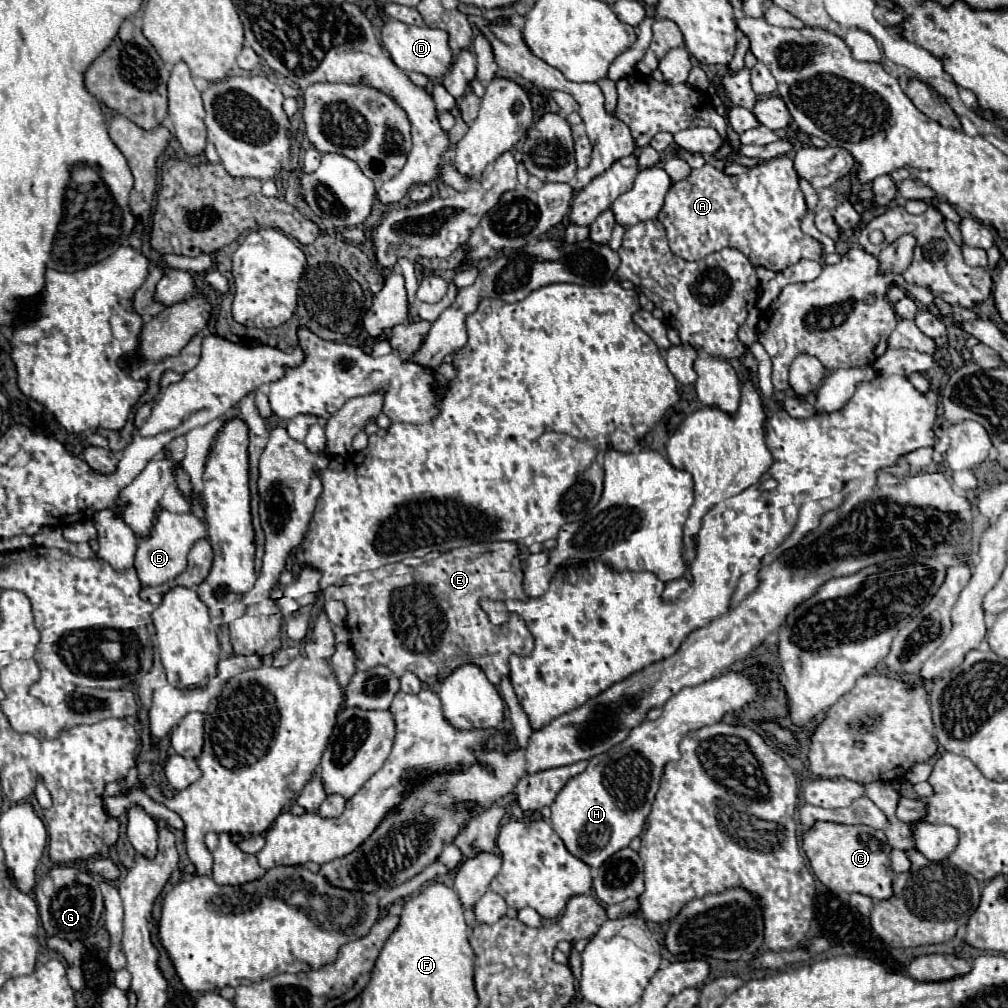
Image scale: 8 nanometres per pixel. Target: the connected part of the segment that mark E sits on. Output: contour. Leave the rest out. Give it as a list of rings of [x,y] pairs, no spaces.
[[[483,542],[483,544],[471,544],[471,546],[465,546],[465,548],[457,548],[457,550],[451,550],[451,552],[445,552],[441,554],[437,560],[427,560],[423,562],[421,566],[417,568],[411,568],[411,566],[405,566],[403,562],[395,562],[395,564],[387,564],[383,568],[377,568],[377,570],[367,570],[367,572],[359,572],[359,574],[353,574],[353,576],[347,576],[343,580],[343,584],[337,584],[337,586],[329,586],[323,590],[323,598],[325,600],[343,600],[343,604],[347,606],[347,630],[351,632],[351,648],[355,652],[355,668],[357,670],[367,670],[367,668],[375,668],[375,666],[387,666],[397,678],[401,678],[405,672],[413,672],[423,684],[429,684],[429,686],[435,686],[439,684],[447,674],[451,674],[455,668],[463,666],[463,664],[479,664],[483,668],[483,672],[487,674],[487,678],[491,680],[491,684],[499,686],[501,684],[501,678],[509,676],[509,656],[511,654],[519,654],[519,656],[529,656],[535,648],[535,642],[533,642],[533,636],[531,632],[527,630],[525,622],[519,618],[519,616],[511,616],[509,622],[501,624],[501,626],[493,626],[493,634],[491,634],[491,622],[487,618],[487,614],[481,610],[479,606],[479,598],[487,596],[487,598],[495,598],[495,600],[525,600],[527,594],[523,592],[523,570],[521,570],[521,562],[517,558],[519,550],[517,550],[517,544],[513,542]]]

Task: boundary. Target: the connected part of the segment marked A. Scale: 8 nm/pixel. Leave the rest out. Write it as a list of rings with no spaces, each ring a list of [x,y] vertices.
[[[781,156],[761,162],[759,166],[753,166],[739,176],[725,176],[719,168],[711,164],[705,164],[699,170],[691,170],[687,178],[671,184],[657,220],[665,226],[673,254],[685,260],[701,260],[711,252],[731,246],[743,252],[755,268],[763,266],[767,270],[781,272],[783,268],[797,264],[799,260],[821,262],[823,256],[821,242],[801,232],[801,218],[805,216],[805,212],[807,212],[805,196],[799,186],[799,176],[793,168],[793,160],[789,156]]]

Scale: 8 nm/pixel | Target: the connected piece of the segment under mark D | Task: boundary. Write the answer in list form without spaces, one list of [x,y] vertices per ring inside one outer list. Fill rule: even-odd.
[[[387,20],[381,32],[383,46],[391,54],[391,60],[401,68],[409,72],[421,72],[433,80],[439,80],[447,74],[447,70],[453,64],[453,52],[449,48],[449,36],[447,32],[439,28],[427,28],[427,26],[409,26],[397,20]]]

